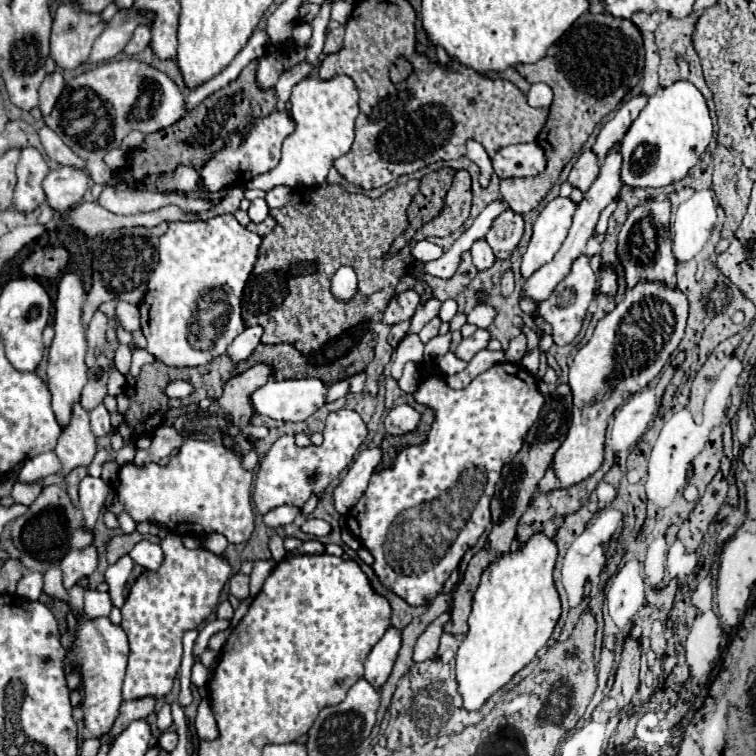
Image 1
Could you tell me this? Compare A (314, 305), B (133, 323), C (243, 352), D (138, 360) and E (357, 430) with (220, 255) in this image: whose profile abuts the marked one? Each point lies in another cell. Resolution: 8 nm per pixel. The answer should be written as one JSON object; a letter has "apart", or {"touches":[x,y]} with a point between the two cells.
{"A":{"touches":[247,282]},"B":{"touches":[139,315]},"C":{"touches":[233,339]},"D":{"touches":[150,353]},"E":"apart"}

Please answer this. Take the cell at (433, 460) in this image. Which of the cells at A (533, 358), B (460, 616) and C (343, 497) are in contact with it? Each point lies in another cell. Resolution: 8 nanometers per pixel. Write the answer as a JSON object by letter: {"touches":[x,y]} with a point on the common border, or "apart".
{"A":{"touches":[528,370]},"B":{"touches":[509,462]},"C":{"touches":[361,494]}}

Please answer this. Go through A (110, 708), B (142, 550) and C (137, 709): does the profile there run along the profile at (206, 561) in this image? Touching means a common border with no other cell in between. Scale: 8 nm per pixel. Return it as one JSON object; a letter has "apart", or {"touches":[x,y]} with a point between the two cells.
{"A":{"touches":[126,661]},"B":{"touches":[161,562]},"C":{"touches":[141,697]}}

